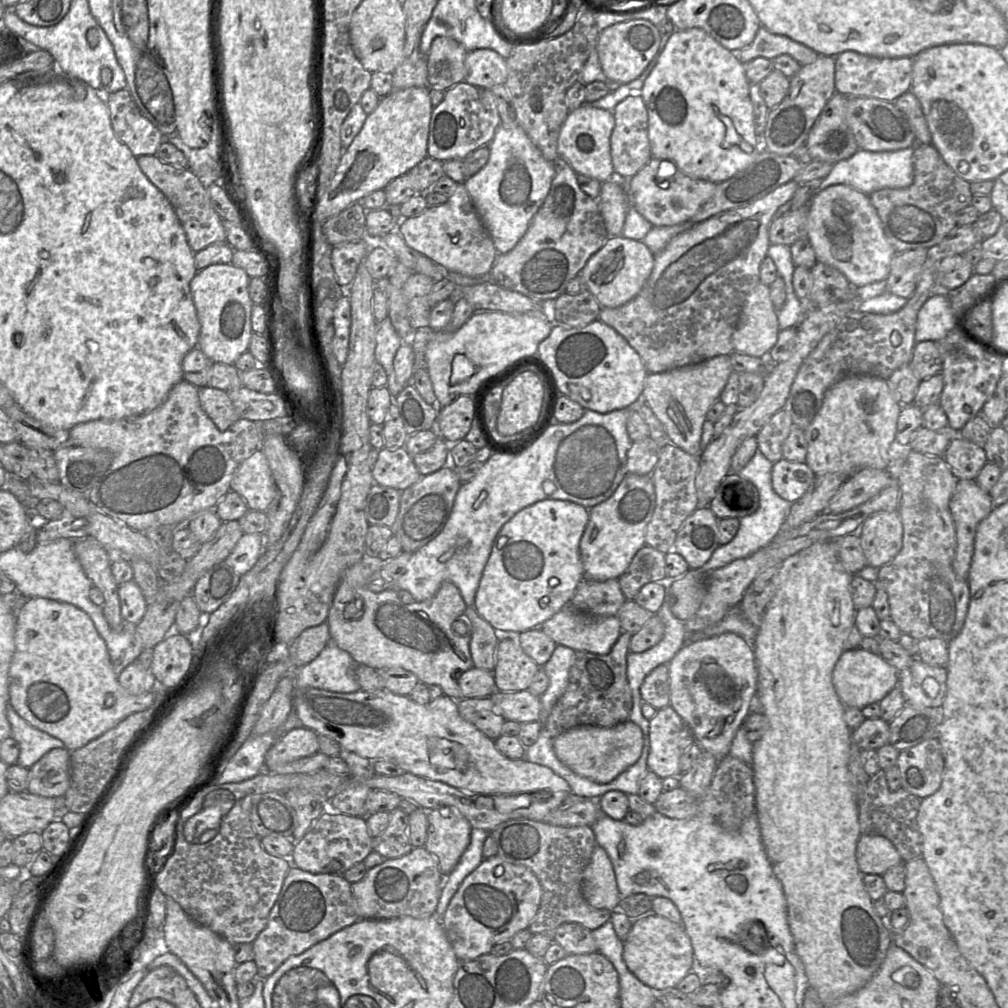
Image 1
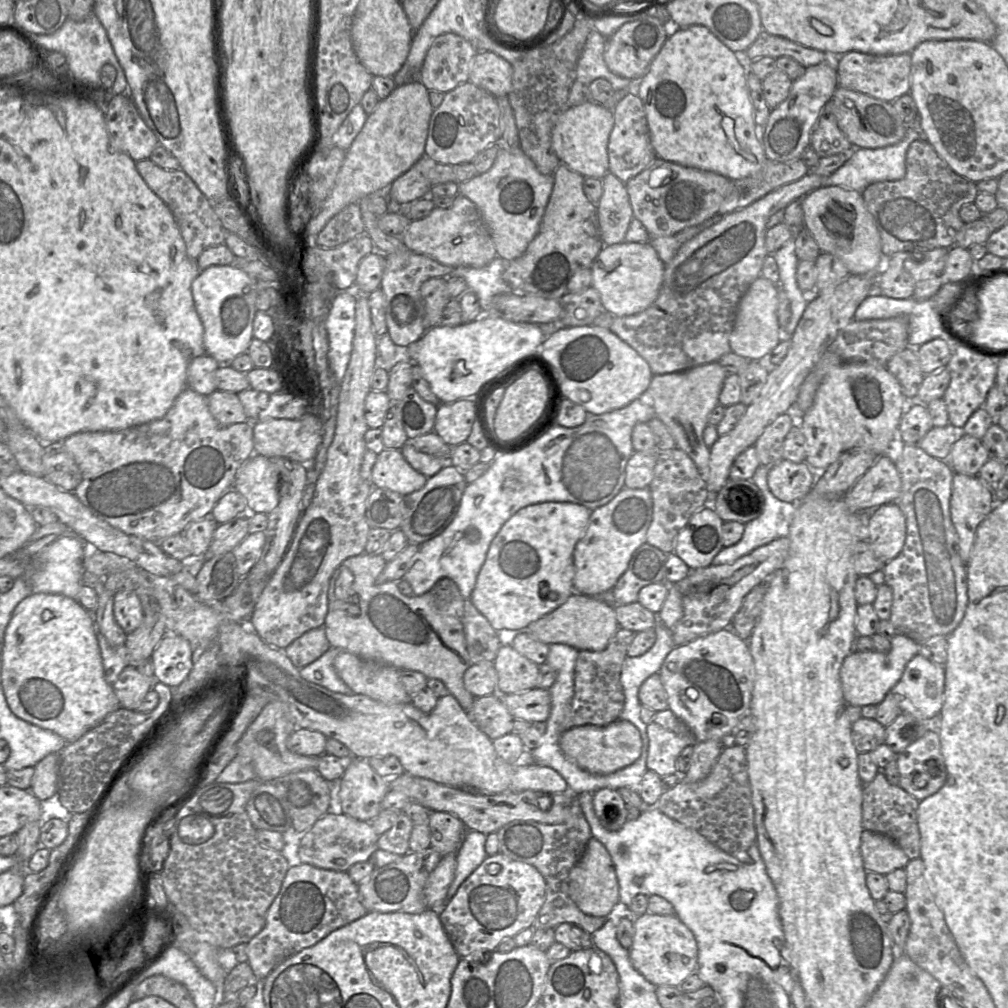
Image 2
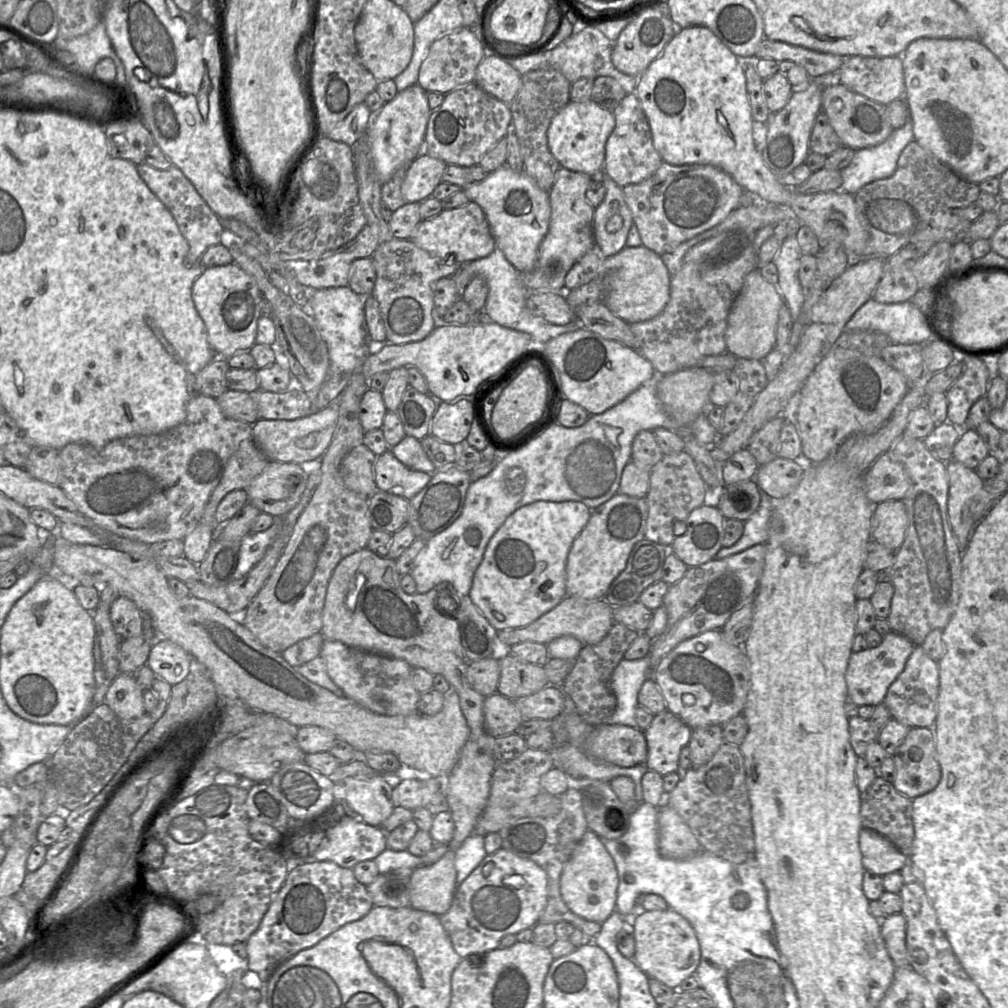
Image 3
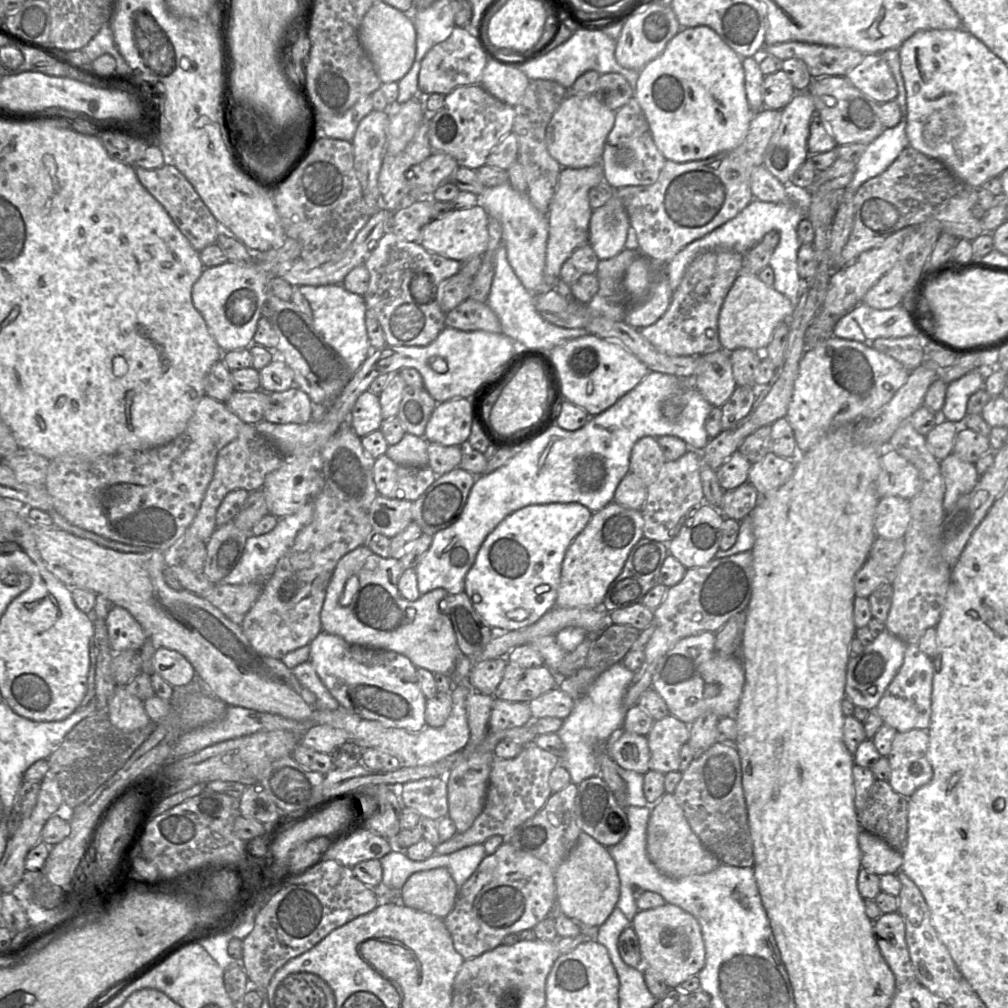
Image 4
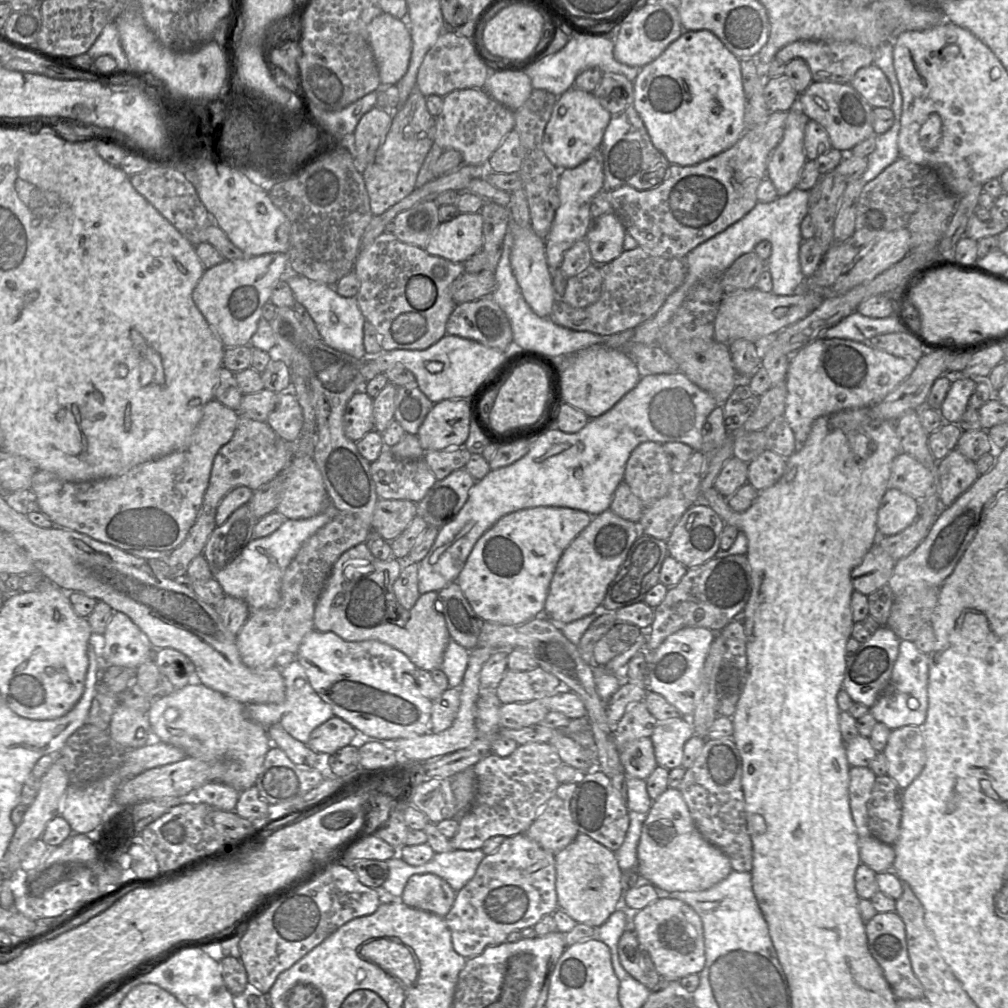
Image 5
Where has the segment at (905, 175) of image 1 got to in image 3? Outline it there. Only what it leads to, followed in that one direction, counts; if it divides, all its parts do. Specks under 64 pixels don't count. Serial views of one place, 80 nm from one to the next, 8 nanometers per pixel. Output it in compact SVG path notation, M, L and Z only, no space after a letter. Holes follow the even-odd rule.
M908 118L903 126L893 130L890 136L881 144L856 150L851 163L840 171L842 176L841 190L854 195L871 182L891 177L896 171L901 152L913 140L913 125L911 119Z

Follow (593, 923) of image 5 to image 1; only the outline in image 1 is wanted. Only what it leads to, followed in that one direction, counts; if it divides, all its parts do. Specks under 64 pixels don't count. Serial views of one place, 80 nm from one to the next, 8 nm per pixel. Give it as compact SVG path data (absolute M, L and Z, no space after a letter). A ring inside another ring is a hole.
M599 845L595 846L584 870L582 893L586 901L596 909L613 912L619 907L621 898L614 868L608 854Z

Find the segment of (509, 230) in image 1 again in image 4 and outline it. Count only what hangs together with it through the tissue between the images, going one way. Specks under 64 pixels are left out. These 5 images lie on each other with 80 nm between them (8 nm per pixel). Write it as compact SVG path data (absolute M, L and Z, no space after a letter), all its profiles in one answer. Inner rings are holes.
M509 182L485 188L477 199L478 205L484 208L488 216L500 222L508 263L523 286L533 295L554 289L545 284L544 277L549 230L547 215L540 213L532 205L527 194L514 190Z

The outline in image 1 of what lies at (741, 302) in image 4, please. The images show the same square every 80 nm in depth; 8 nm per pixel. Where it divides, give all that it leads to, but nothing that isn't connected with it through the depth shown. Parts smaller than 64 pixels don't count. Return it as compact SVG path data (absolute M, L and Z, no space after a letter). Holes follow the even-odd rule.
M759 282L744 301L731 338L733 349L737 353L752 357L767 357L777 342L779 332L770 288Z

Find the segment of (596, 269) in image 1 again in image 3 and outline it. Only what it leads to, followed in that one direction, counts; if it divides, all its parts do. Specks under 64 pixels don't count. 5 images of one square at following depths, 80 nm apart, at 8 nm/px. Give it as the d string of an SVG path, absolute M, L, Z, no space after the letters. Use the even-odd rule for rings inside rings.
M643 245L626 246L613 256L602 257L598 280L602 288L603 303L614 315L628 324L658 316L670 299L671 278L668 269L660 255Z

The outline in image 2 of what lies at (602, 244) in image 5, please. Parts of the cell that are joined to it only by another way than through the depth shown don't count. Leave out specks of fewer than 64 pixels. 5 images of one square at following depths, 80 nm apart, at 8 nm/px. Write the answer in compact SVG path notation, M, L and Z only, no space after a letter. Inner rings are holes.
M608 172L603 181L603 194L597 203L600 236L604 245L625 242L625 235L634 218L626 184Z

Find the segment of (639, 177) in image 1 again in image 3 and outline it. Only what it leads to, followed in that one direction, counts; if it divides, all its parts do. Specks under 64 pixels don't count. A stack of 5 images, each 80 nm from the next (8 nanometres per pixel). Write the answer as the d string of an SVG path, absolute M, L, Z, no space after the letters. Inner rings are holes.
M662 160L655 174L638 184L623 187L623 195L631 211L643 246L662 256L681 243L720 224L743 201L745 190L725 171L708 164L672 165Z

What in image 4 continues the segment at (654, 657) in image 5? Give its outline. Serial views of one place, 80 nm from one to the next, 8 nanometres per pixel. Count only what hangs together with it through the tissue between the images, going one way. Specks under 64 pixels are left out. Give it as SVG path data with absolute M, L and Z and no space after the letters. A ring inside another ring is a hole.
M701 632L679 640L659 660L652 686L666 702L671 715L691 725L706 712L718 717L734 716L745 684L740 657L722 656L715 650L715 633Z

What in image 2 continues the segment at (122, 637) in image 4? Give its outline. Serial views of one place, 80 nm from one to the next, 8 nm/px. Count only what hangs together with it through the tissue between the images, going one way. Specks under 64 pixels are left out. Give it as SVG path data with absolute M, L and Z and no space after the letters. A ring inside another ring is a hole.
M122 590L114 595L114 617L126 634L142 624L144 613L135 590Z

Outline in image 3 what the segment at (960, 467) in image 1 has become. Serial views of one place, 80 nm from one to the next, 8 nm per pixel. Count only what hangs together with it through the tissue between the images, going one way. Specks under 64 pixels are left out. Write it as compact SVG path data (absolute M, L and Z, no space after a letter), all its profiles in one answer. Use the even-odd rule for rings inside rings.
M961 428L960 436L953 447L952 460L975 470L989 453L988 447L976 430Z

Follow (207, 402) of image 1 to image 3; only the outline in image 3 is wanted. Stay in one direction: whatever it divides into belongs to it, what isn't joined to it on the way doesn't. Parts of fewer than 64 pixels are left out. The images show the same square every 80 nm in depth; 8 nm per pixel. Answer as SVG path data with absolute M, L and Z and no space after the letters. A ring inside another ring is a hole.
M227 389L214 399L227 418L241 420L251 425L259 419L256 404L248 392Z

